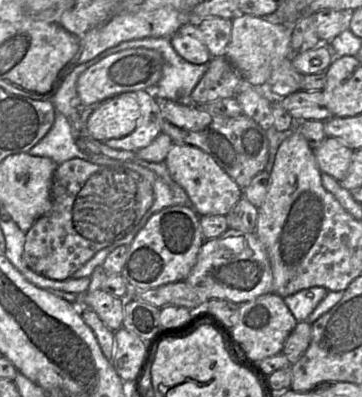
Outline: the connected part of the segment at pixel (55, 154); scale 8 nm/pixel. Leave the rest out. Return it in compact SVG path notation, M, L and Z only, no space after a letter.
M56 113L54 124L49 132L28 153L32 156L50 158L58 165L72 158L80 158L98 165L120 165L122 161L79 150L71 134L70 121L61 113Z

